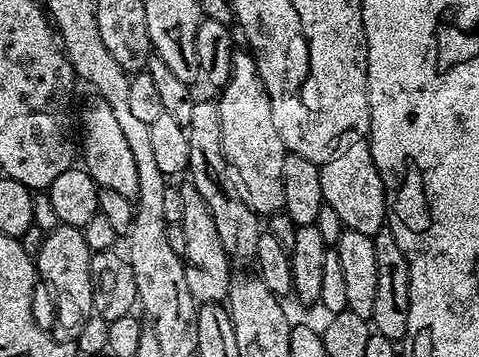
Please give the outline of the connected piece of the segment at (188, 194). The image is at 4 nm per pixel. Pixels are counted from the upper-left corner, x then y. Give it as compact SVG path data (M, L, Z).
M191 182L179 185L184 203L182 214L182 230L186 230L186 263L184 265L184 277L186 286L190 286L190 294L200 304L217 304L228 299L228 273L229 249L224 247L222 238L218 238L218 226L214 226L214 214L206 206L202 194Z

